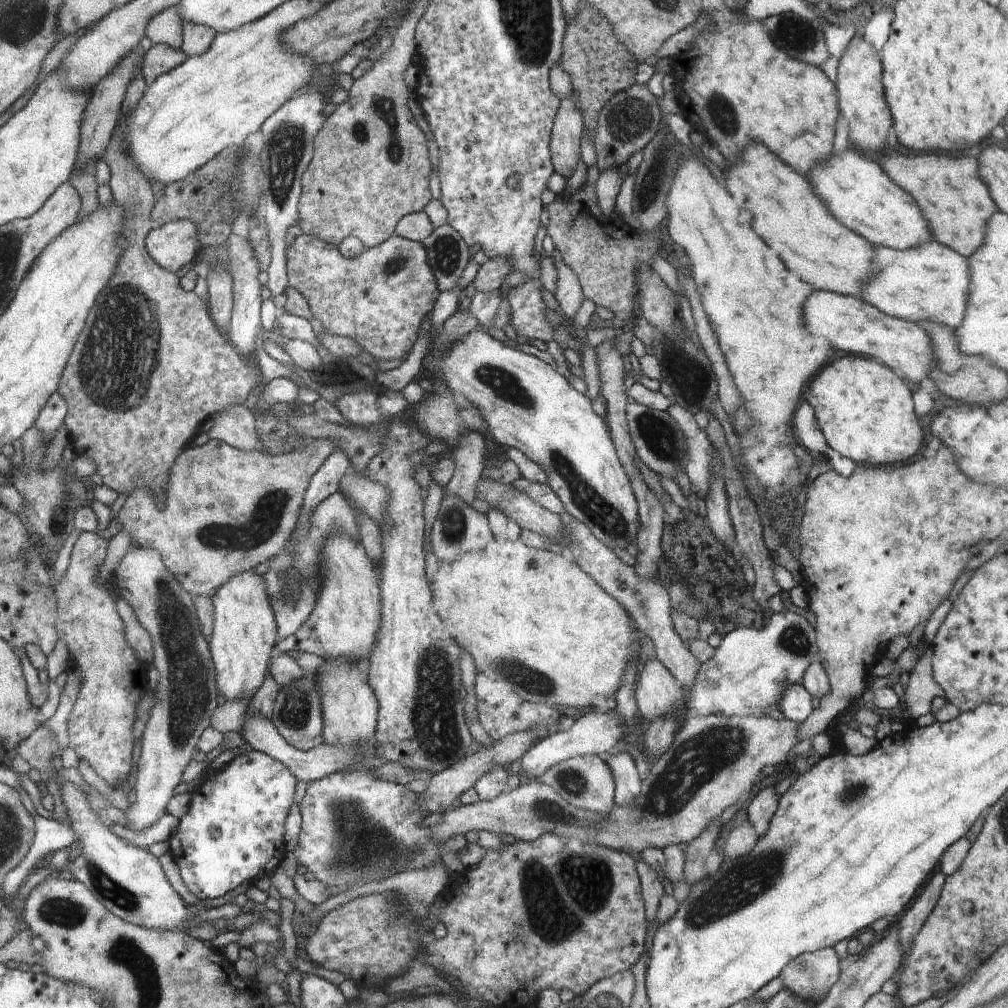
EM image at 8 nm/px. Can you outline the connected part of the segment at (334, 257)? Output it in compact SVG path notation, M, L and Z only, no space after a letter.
M300 234L288 249L289 286L302 294L312 315L330 334L353 339L372 359L406 358L424 318L440 294L420 242L394 235L357 258L343 258L336 245Z

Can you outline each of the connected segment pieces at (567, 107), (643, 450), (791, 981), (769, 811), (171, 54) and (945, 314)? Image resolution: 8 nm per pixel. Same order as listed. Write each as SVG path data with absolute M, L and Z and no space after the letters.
M573 90L567 98L561 100L552 141L554 170L566 180L566 176L572 176L581 156L580 144L584 130L583 117Z
M636 402L627 404L627 422L639 460L656 475L676 482L678 470L685 469L689 458L688 440L678 422L667 411L651 410Z
M833 947L824 948L817 952L805 953L792 960L778 976L783 979L784 987L790 988L804 1000L818 1004L827 996L831 987L840 979L843 963L838 959Z
M773 786L759 787L754 799L750 802L748 810L749 822L754 826L759 837L769 830L769 823L779 808L779 795L777 788Z
M166 44L154 45L144 56L143 74L148 85L154 85L164 74L183 66L190 56L182 49L174 49Z
M935 240L908 251L875 246L873 278L863 287L864 301L904 321L931 321L958 329L969 306L969 262L964 255Z

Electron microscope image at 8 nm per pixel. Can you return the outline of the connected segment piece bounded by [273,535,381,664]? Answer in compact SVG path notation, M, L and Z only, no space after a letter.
M335 535L325 545L323 550L323 584L321 593L317 596L317 607L309 621L298 630L296 635L287 637L274 646L274 657L290 650L304 650L319 658L330 661L333 659L351 659L368 663L369 657L377 646L377 636L381 631L381 590L380 574L373 566L364 544L358 539L350 539L349 535Z

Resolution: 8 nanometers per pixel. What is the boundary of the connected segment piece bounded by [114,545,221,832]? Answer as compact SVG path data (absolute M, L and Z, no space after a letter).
M132 546L122 559L116 574L116 585L136 610L144 627L155 641L154 665L160 671L159 698L154 708L139 762L137 787L129 809L126 828L143 832L158 824L168 814L168 804L184 778L186 768L195 760L192 750L198 748L202 734L213 726L213 718L220 706L217 667L210 640L205 638L197 612L196 600L181 586L166 566L162 554L155 549Z

